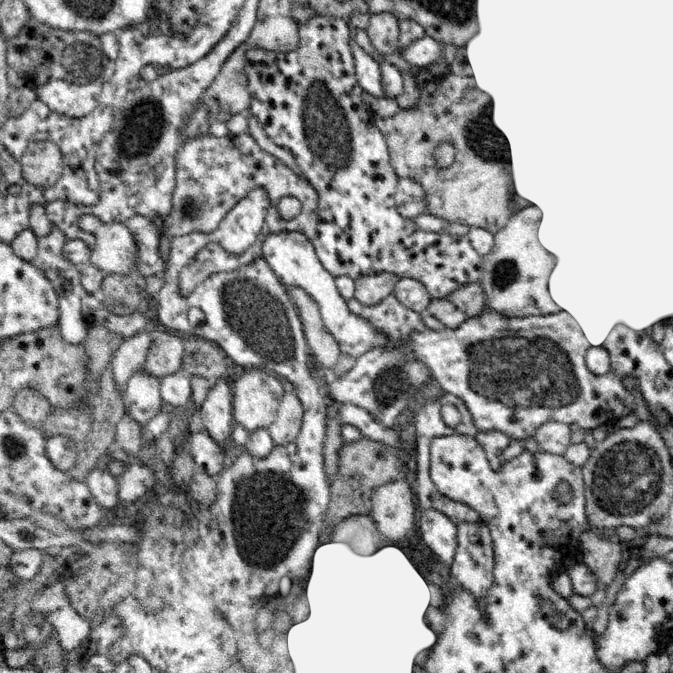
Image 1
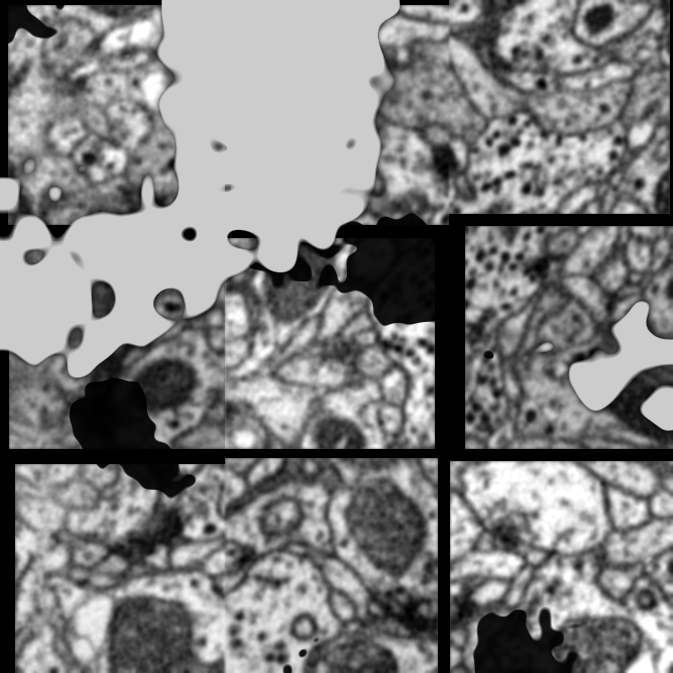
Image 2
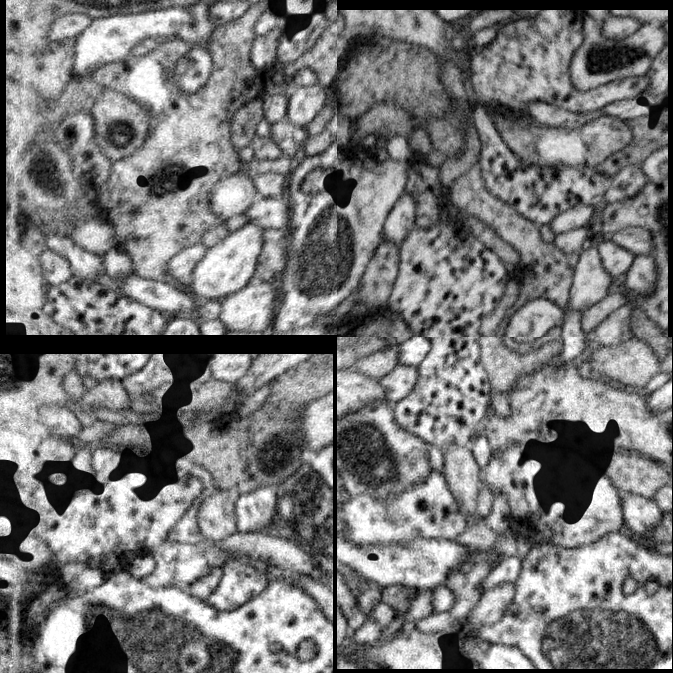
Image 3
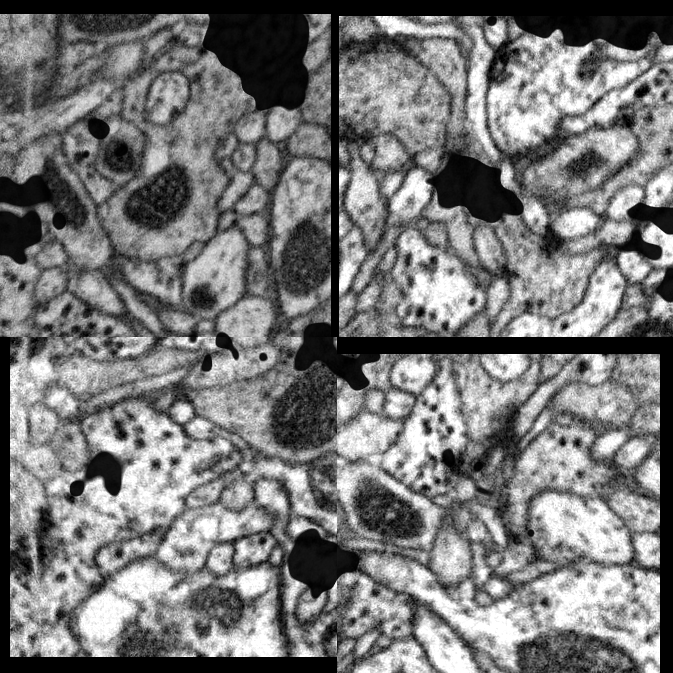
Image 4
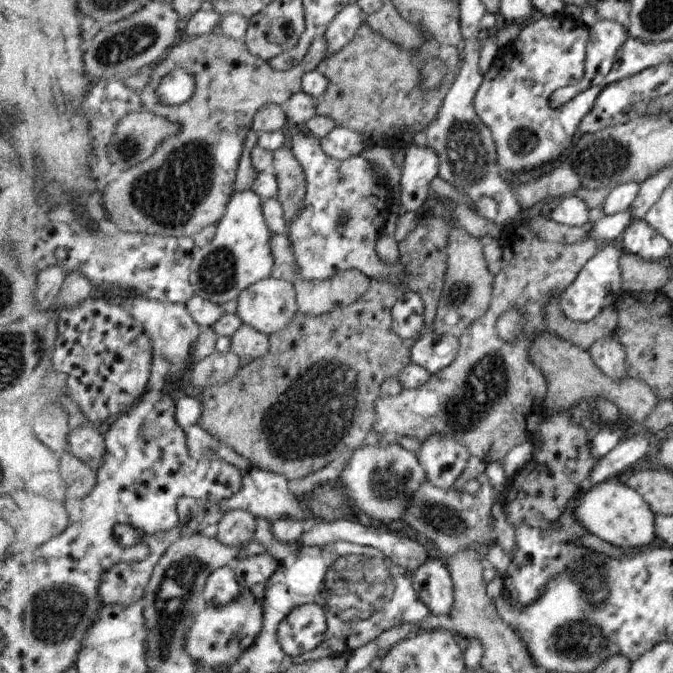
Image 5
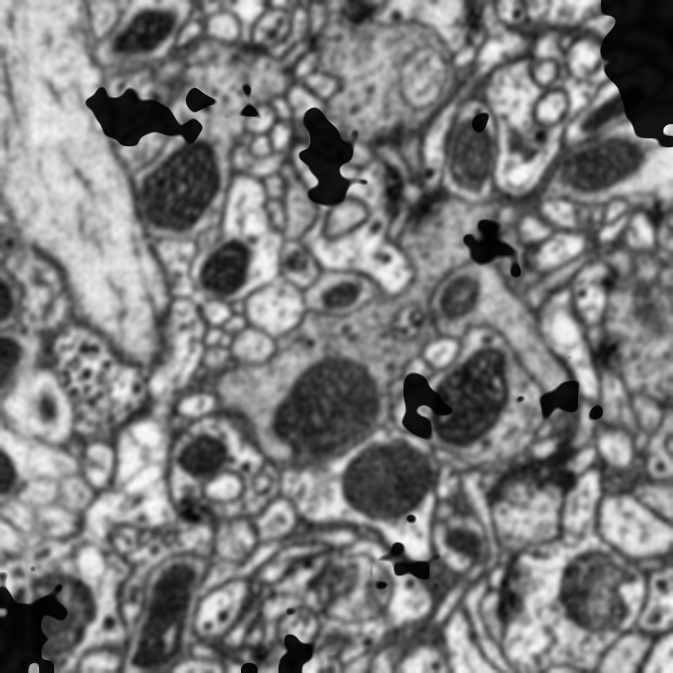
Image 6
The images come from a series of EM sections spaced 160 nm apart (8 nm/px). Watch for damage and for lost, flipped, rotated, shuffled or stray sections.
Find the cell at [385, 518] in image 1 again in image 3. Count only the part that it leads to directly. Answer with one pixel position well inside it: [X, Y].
[217, 519]

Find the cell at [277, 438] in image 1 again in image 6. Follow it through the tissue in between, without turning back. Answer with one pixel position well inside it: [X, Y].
[252, 346]

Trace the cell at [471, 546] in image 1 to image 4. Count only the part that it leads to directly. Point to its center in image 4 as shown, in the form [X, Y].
[256, 550]

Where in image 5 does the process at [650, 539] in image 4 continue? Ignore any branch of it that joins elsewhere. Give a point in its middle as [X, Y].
[672, 530]

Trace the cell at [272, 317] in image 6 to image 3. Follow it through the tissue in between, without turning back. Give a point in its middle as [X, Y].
[252, 310]

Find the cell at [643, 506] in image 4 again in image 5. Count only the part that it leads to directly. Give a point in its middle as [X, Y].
[661, 490]

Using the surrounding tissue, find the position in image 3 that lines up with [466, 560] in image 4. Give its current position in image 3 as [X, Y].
[484, 542]

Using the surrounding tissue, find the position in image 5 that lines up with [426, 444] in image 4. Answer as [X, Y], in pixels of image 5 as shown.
[438, 423]

